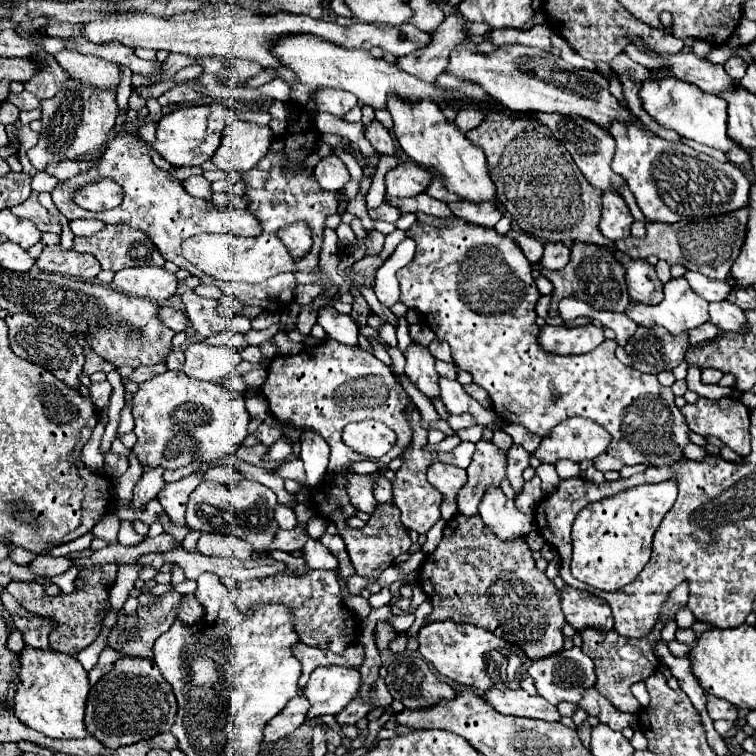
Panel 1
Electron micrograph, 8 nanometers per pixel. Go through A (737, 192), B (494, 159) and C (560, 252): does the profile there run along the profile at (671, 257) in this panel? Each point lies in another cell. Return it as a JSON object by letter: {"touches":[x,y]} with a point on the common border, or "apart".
{"A":{"touches":[696,219]},"B":{"touches":[626,253]},"C":"apart"}

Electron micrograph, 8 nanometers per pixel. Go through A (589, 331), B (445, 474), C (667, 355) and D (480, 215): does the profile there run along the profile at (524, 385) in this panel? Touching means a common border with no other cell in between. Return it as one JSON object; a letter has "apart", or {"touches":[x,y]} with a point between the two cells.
{"A":{"touches":[564,354]},"B":"apart","C":{"touches":[644,371]},"D":{"touches":[473,223]}}

